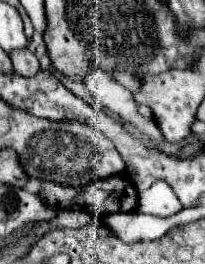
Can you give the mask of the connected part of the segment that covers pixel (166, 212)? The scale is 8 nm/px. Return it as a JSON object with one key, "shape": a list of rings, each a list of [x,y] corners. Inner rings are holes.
{"shape":[[[157,181],[147,191],[139,193],[137,209],[141,213],[151,213],[155,217],[170,217],[181,211],[183,205],[167,183]]]}

